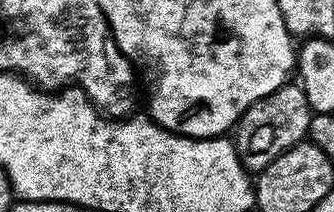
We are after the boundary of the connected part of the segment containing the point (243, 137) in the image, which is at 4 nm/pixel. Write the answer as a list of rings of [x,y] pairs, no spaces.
[[[287,84],[276,88],[268,96],[256,100],[246,111],[242,113],[242,119],[232,131],[232,141],[244,168],[251,175],[262,173],[276,156],[288,152],[296,143],[303,141],[310,133],[310,119],[312,111],[304,91],[298,84]]]

